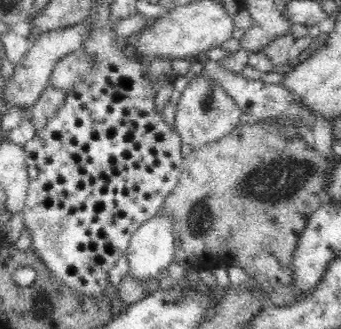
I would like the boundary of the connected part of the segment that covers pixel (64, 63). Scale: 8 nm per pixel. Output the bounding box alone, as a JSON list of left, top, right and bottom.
[49,52,93,93]

